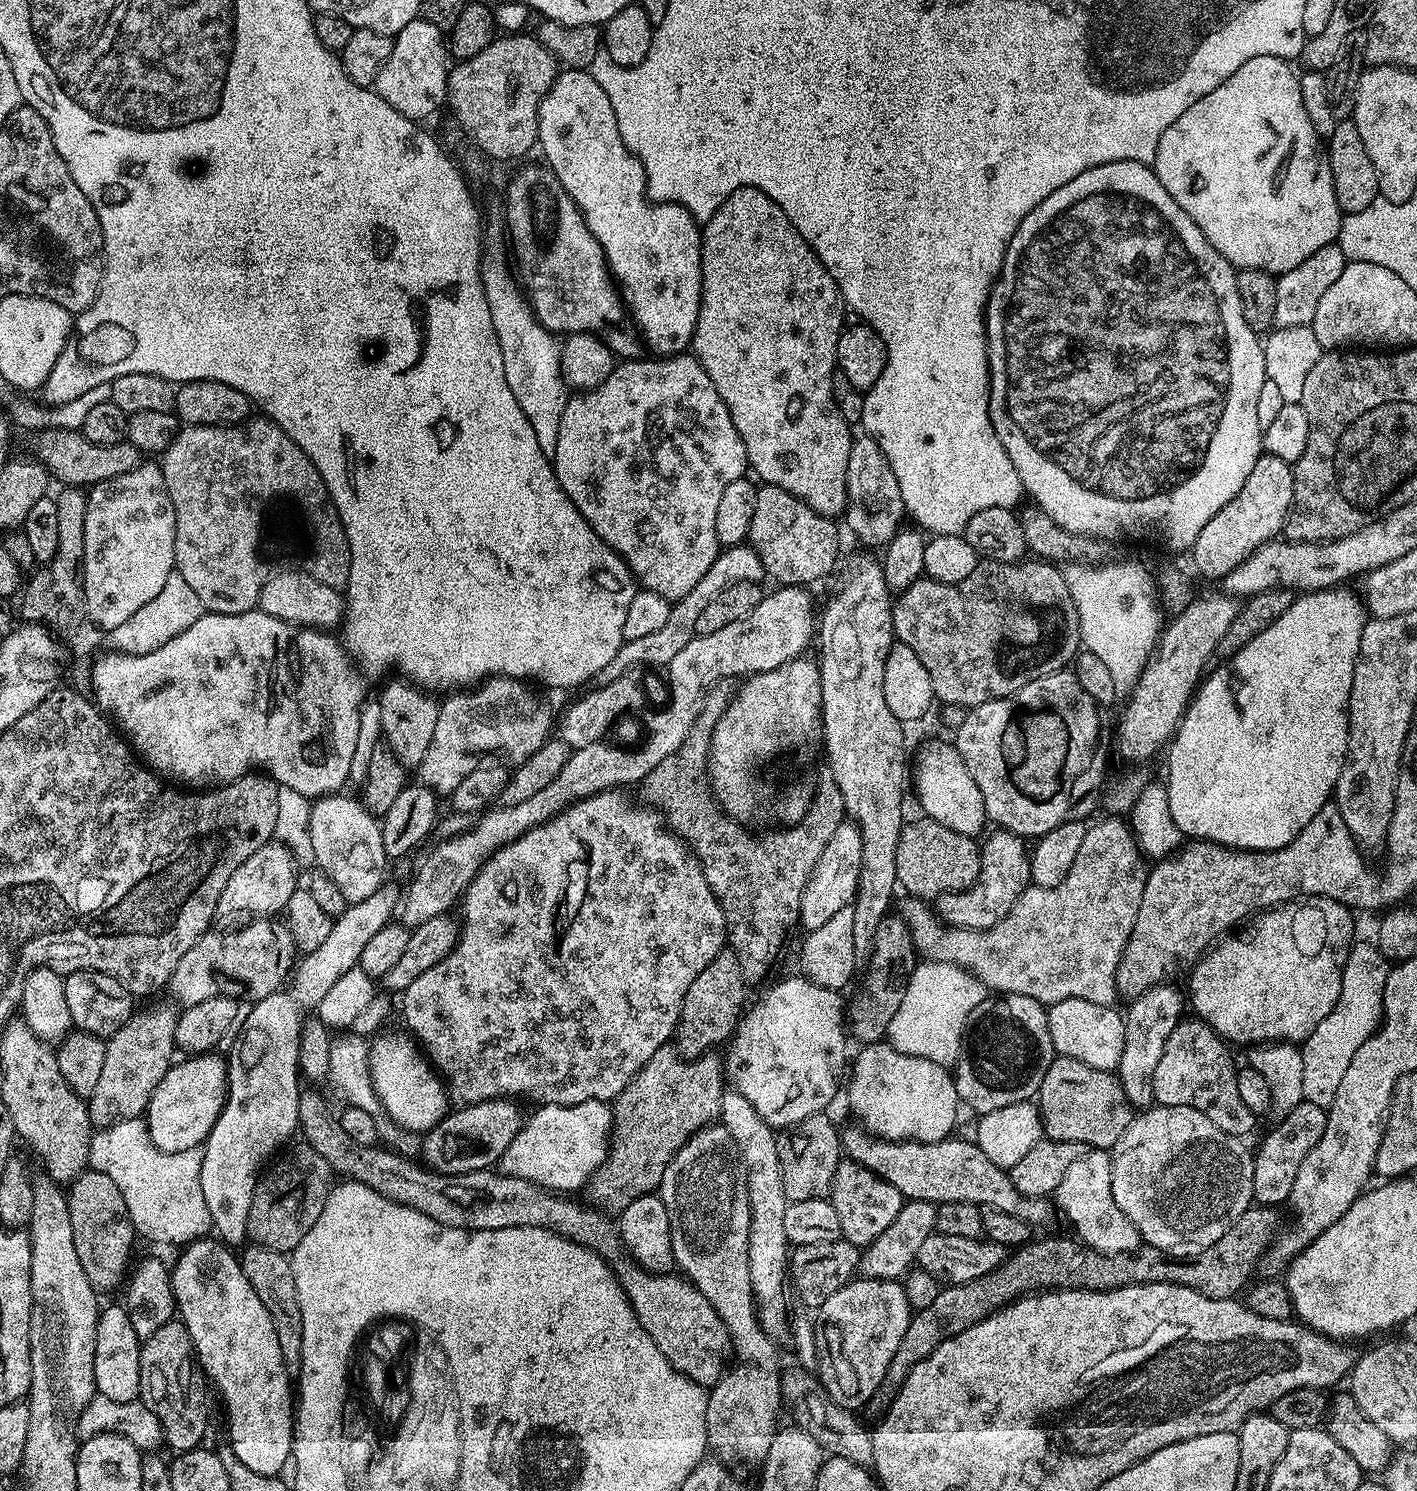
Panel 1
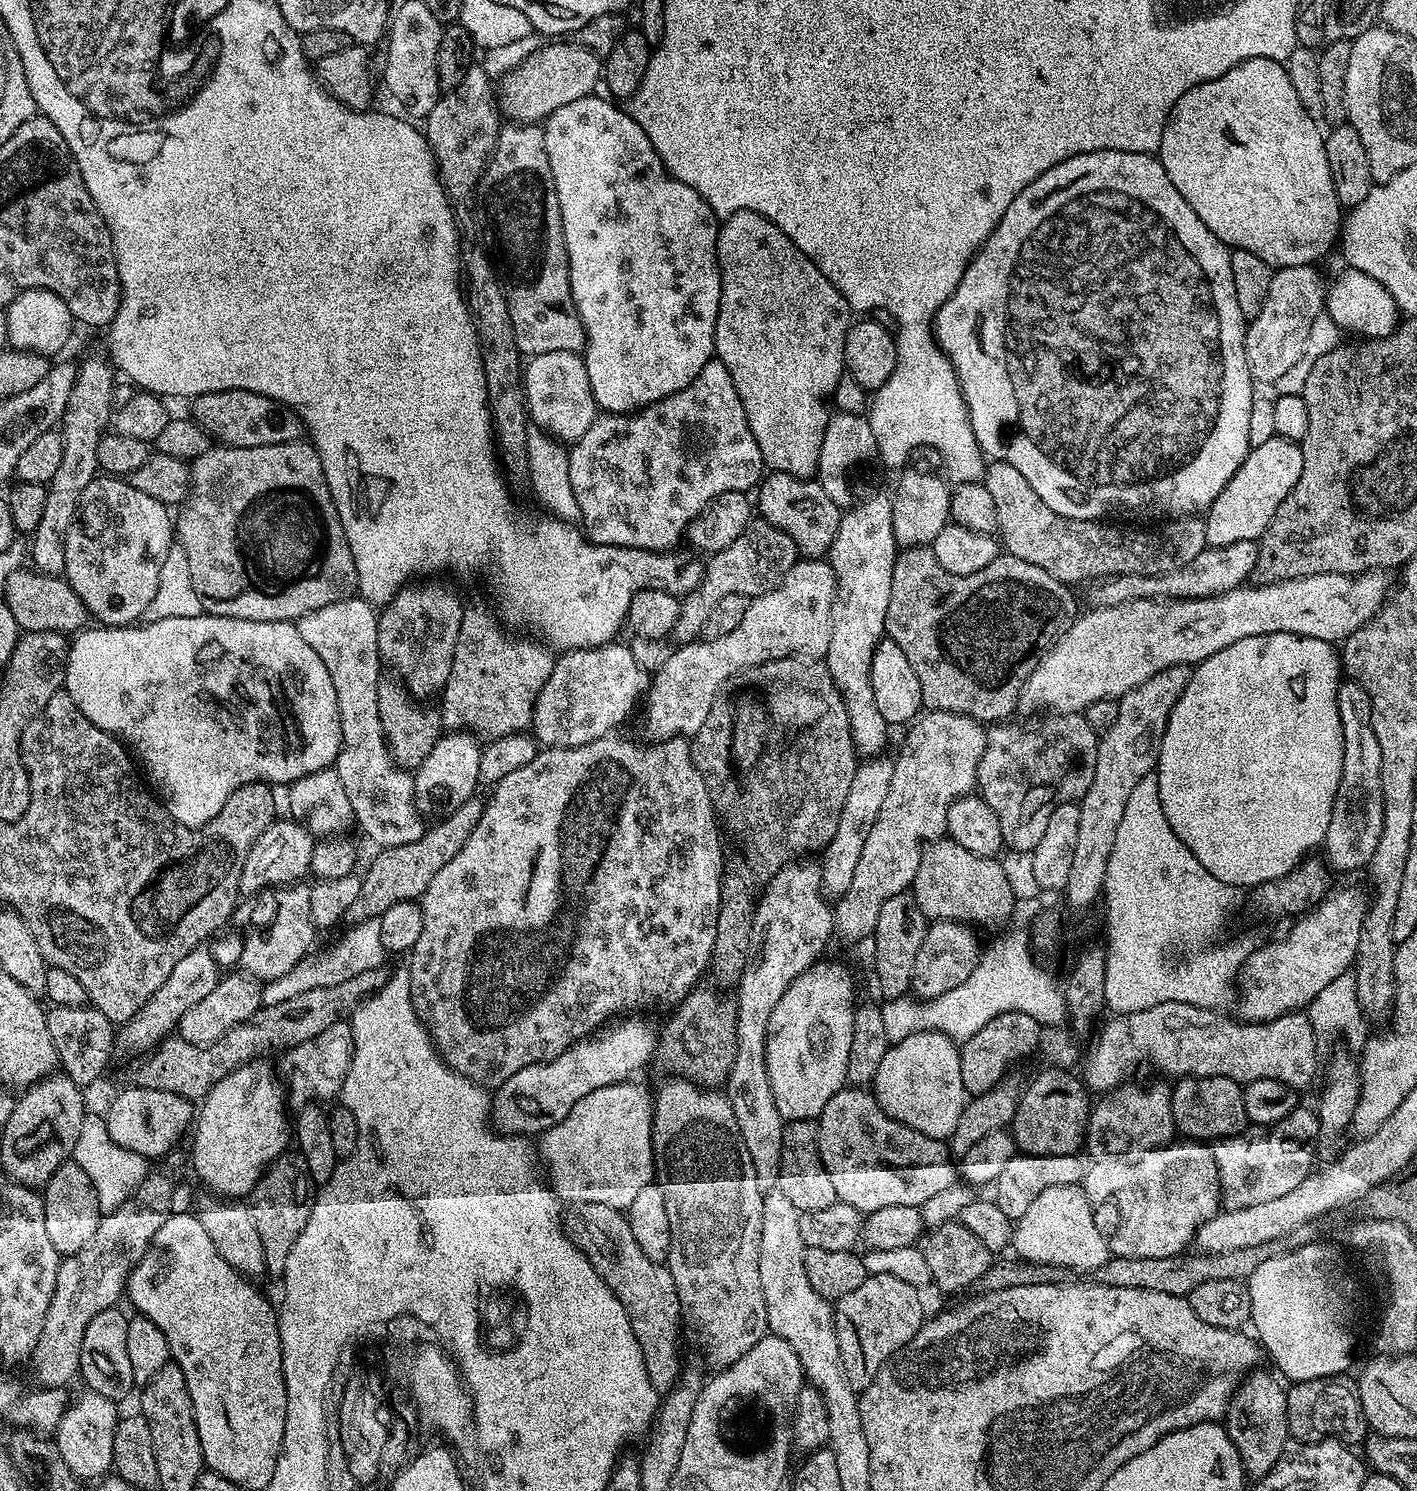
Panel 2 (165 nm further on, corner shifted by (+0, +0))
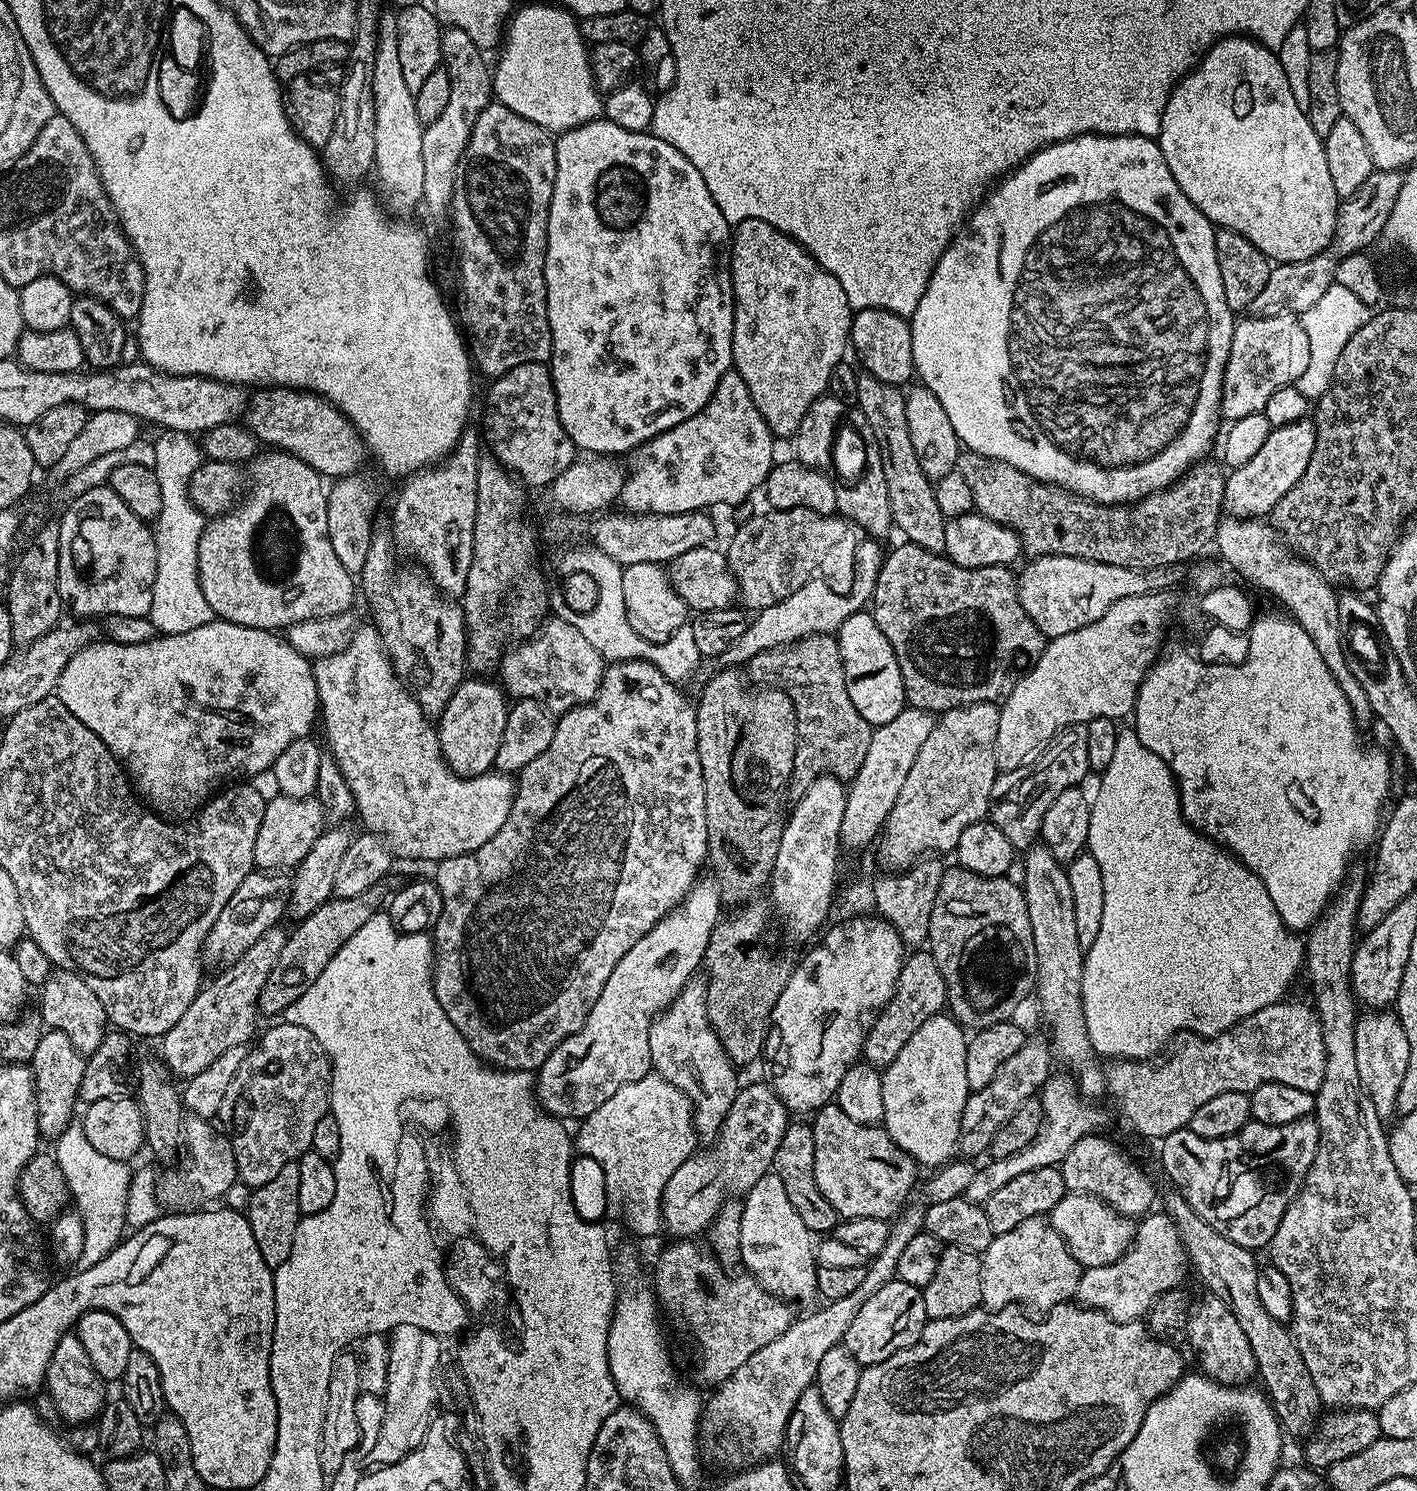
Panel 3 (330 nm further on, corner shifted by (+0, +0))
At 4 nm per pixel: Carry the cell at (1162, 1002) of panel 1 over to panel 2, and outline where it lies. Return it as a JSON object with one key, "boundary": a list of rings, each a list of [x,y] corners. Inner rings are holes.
{"boundary":[[[1125,1083],[1119,1088],[1111,1089],[1107,1094],[1101,1095],[1100,1100],[1091,1105],[1088,1114],[1088,1135],[1086,1137],[1087,1151],[1093,1152],[1093,1157],[1100,1158],[1105,1154],[1124,1154],[1127,1148],[1147,1150],[1159,1148],[1161,1144],[1173,1143],[1177,1135],[1174,1114],[1172,1113],[1172,1088],[1164,1084],[1152,1084],[1143,1092],[1136,1084]]]}

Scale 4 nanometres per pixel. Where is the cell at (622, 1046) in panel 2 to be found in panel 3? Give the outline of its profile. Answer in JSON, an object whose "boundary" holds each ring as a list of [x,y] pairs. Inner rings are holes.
{"boundary":[[[697,879],[696,885],[688,891],[686,899],[673,912],[663,916],[649,932],[642,934],[642,938],[638,938],[638,942],[634,942],[634,946],[630,946],[626,954],[622,954],[618,966],[614,966],[613,972],[610,973],[606,986],[602,986],[602,994],[598,994],[598,1002],[594,1002],[582,1030],[562,1041],[535,1073],[536,1098],[540,1101],[541,1108],[557,1120],[583,1121],[584,1117],[594,1114],[594,1110],[598,1110],[598,1106],[602,1106],[606,1098],[618,1094],[622,1086],[638,1082],[653,1071],[650,1054],[652,1021],[672,1005],[674,998],[687,986],[688,981],[701,971],[710,934],[722,919],[720,887],[715,879],[704,879]]]}

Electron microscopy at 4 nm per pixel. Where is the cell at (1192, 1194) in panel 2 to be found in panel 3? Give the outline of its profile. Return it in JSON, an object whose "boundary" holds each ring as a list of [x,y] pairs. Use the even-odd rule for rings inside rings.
{"boundary":[[[1065,1191],[1058,1206],[1054,1206],[1050,1213],[1050,1223],[1053,1230],[1064,1239],[1081,1269],[1106,1266],[1122,1258],[1122,1254],[1136,1237],[1136,1224],[1131,1219],[1121,1216],[1096,1196],[1087,1196],[1081,1192]]]}

